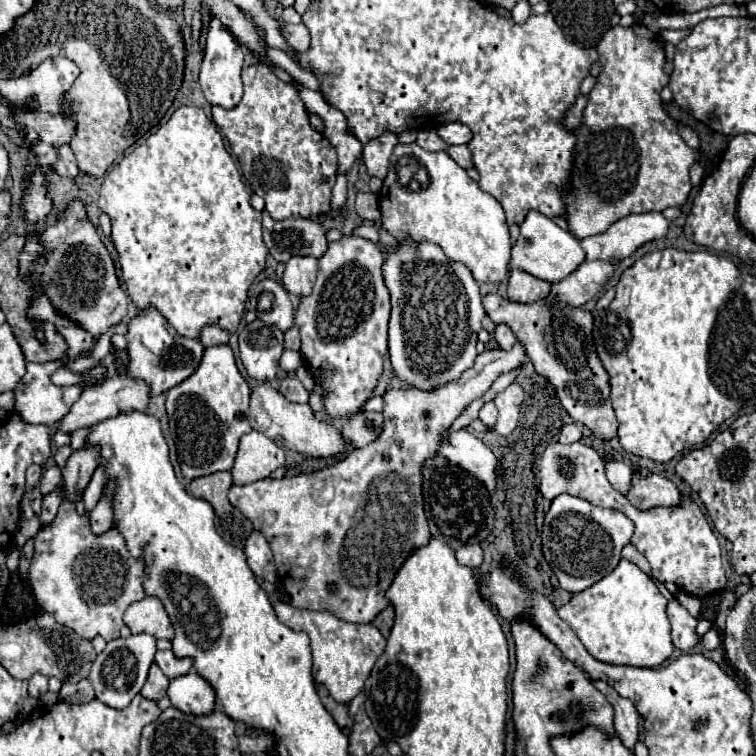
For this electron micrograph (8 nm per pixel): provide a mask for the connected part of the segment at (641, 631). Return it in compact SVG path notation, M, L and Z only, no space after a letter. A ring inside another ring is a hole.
M621 558L611 574L591 588L573 594L573 598L561 606L557 614L573 628L587 652L597 660L607 664L657 668L673 654L671 626L665 606L667 600L655 582L633 562Z

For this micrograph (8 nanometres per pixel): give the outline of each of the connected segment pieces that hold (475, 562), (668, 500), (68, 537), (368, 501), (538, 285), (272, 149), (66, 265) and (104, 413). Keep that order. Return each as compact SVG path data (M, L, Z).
M463 546L455 554L457 554L459 564L463 564L463 566L479 568L483 564L483 550L481 550L481 546Z
M633 474L633 486L631 486L627 498L635 508L641 508L641 510L649 510L649 508L657 508L657 506L669 508L669 506L681 504L681 500L683 500L683 496L675 488L675 484L657 474L651 474L647 478Z
M69 500L61 502L53 524L35 536L29 580L37 604L53 614L59 624L87 640L95 636L103 636L107 642L119 638L123 612L133 602L145 598L143 562L131 558L123 536L115 528L103 536L93 536L89 516L79 516Z
M517 342L517 344L513 346L513 350L509 350L509 352L503 352L503 350L499 350L499 348L495 348L495 350L485 350L483 354L477 356L473 368L465 370L457 380L445 382L445 384L441 384L441 386L437 386L437 388L433 388L433 390L421 390L421 388L413 388L413 386L387 388L387 390L383 392L383 402L385 402L383 412L381 412L381 414L383 414L383 428L381 428L381 434L377 436L377 440L371 442L369 446L365 446L365 448L355 448L355 450L351 450L349 454L345 454L345 458L341 458L339 462L335 462L333 466L327 466L327 468L317 470L317 472L311 472L311 474L297 474L297 476L291 476L291 478L285 476L285 478L281 478L281 480L269 480L269 478L265 478L265 480L253 482L253 484L249 484L249 486L231 486L231 490L229 490L229 502L231 502L245 518L249 518L249 520L253 522L255 530L259 530L259 532L267 538L267 542L269 542L269 546L271 546L271 550L273 550L273 554L275 554L275 564L277 564L279 580L281 580L281 584L285 586L287 594L291 596L291 606L293 606L293 608L319 610L319 612L327 610L327 612L333 612L333 616L337 616L339 620L345 620L345 622L353 622L353 624L371 624L371 622L375 620L375 616L377 616L381 610L385 610L385 608L389 606L389 600L385 598L385 592L387 592L389 584L393 582L397 570L401 568L401 564L403 564L403 560L407 558L407 554L409 554L413 548L427 544L427 540L429 540L429 536L431 536L431 534L429 534L427 520L425 520L425 514L423 514L421 466L423 466L425 458L435 456L435 452L437 452L437 448L439 448L439 432L445 430L447 426L451 426L453 420L467 408L469 402L473 402L475 398L481 398L481 396L489 390L489 386L495 382L495 378L497 378L499 374L503 374L503 372L507 372L507 370L513 370L513 368L521 366L525 360L527 360L525 350L523 350L523 346Z
M513 268L509 274L509 282L507 282L507 298L513 302L535 302L541 300L545 296L549 296L551 292L551 284L545 280L539 280L523 270Z
M253 64L243 68L243 86L245 92L239 106L231 110L213 106L213 122L229 140L251 190L265 200L265 208L273 220L287 220L295 216L315 218L321 214L329 214L331 190L337 176L337 152L331 142L309 124L309 114L297 90L281 82L265 64Z
M79 200L69 204L59 222L49 224L37 236L47 252L47 260L41 262L47 294L59 312L77 320L97 338L127 316L127 294L121 290L113 262Z
M113 374L113 376L105 378L101 384L91 384L83 390L81 398L73 404L69 414L59 422L59 430L67 432L67 434L75 434L79 428L89 428L105 418L117 416L117 412L145 410L149 400L151 400L151 392L149 392L149 384L145 384L145 380L133 380L131 376Z

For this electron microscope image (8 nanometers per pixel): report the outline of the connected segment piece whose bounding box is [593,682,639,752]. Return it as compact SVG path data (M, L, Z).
M593 682L593 684L615 706L615 730L617 730L619 740L625 744L625 748L635 752L635 744L639 740L639 714L635 710L633 702L627 698L621 698L607 682Z

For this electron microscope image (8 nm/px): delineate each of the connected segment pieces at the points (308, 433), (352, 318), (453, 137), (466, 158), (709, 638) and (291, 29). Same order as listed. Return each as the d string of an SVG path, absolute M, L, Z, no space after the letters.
M261 382L251 392L251 406L249 406L249 422L251 428L269 436L271 440L283 444L289 450L297 450L305 456L315 458L331 458L349 446L349 442L341 436L341 432L333 426L331 420L319 420L309 404L293 404L285 400L269 382Z
M343 236L337 242L329 244L327 254L319 260L319 274L313 286L311 296L301 298L299 310L295 314L295 326L301 332L301 354L307 360L309 370L323 382L329 390L325 402L325 410L331 418L339 418L345 414L355 414L363 410L365 400L377 384L377 378L383 368L383 360L387 354L387 322L391 312L391 296L385 288L381 264L385 262L383 250L379 244L365 240L361 236Z
M449 122L437 128L437 134L447 142L447 144L469 144L473 138L473 132L459 122Z
M449 146L449 148L447 148L447 154L449 154L457 164L461 164L461 168L465 168L465 170L473 168L471 152L469 152L467 146Z
M711 628L711 630L701 638L701 642L703 642L703 646L705 646L707 650L717 650L717 648L721 646L721 636L719 636L719 632L717 632L715 628Z
M283 24L281 34L295 52L305 52L309 48L309 30L305 24Z

